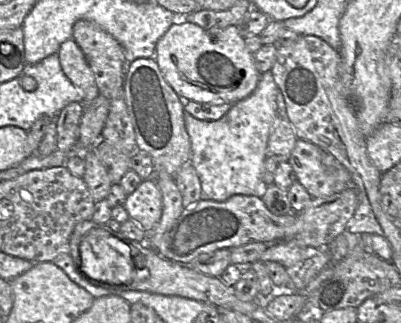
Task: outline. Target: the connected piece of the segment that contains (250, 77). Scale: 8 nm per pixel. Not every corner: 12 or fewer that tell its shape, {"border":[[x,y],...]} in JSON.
{"border":[[174,23],[154,59],[183,100],[234,104],[261,77],[235,25]]}

